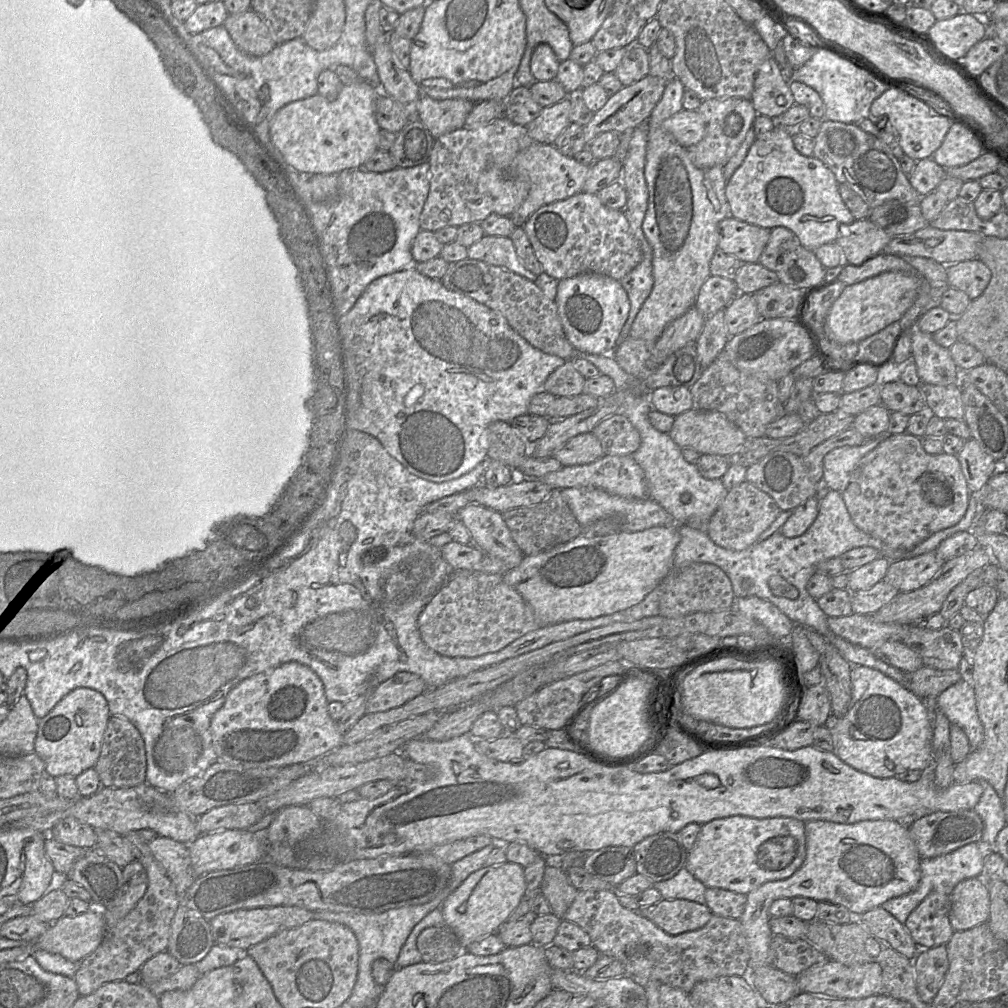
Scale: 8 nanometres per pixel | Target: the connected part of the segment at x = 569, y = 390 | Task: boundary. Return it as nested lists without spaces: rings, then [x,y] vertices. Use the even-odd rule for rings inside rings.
[[[567,360],[548,376],[544,389],[555,397],[575,396],[583,393],[585,381],[572,360]]]

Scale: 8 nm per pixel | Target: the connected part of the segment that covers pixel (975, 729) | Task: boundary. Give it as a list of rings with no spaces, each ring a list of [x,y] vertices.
[[[959,680],[935,699],[936,709],[941,711],[951,724],[956,724],[964,731],[971,751],[980,747],[984,739],[984,729],[976,708],[974,687]]]

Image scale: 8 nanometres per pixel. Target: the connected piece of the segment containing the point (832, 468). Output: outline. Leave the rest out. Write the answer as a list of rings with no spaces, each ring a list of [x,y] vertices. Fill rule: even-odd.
[[[881,437],[869,439],[858,446],[843,446],[829,451],[823,458],[822,485],[825,489],[842,493],[847,487],[850,475],[857,463],[872,451]]]

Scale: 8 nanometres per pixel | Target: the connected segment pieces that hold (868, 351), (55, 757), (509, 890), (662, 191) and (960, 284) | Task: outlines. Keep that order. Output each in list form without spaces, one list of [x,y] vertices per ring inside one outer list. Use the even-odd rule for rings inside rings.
[[[894,322],[876,334],[857,343],[856,358],[883,363],[892,354],[896,337],[902,331],[900,322]]]
[[[76,688],[39,720],[34,753],[45,763],[45,771],[54,778],[62,775],[77,777],[84,771],[94,768],[102,748],[104,733],[111,717],[106,698],[100,692],[90,688]]]
[[[506,861],[471,873],[445,898],[440,909],[446,927],[457,936],[462,947],[467,948],[473,942],[496,933],[519,905],[525,892],[524,868]]]
[[[672,76],[667,81],[661,99],[647,121],[645,179],[648,188],[648,208],[642,227],[653,249],[654,286],[629,332],[632,338],[647,341],[657,341],[668,324],[695,306],[701,286],[711,276],[710,262],[718,249],[719,223],[729,216],[723,166],[714,166],[709,169],[698,168],[691,160],[688,149],[677,143],[673,136],[663,128],[665,120],[683,109],[684,91],[685,88],[680,80]]]
[[[978,258],[946,265],[950,288],[966,293],[971,300],[978,298],[991,279],[989,268]]]

